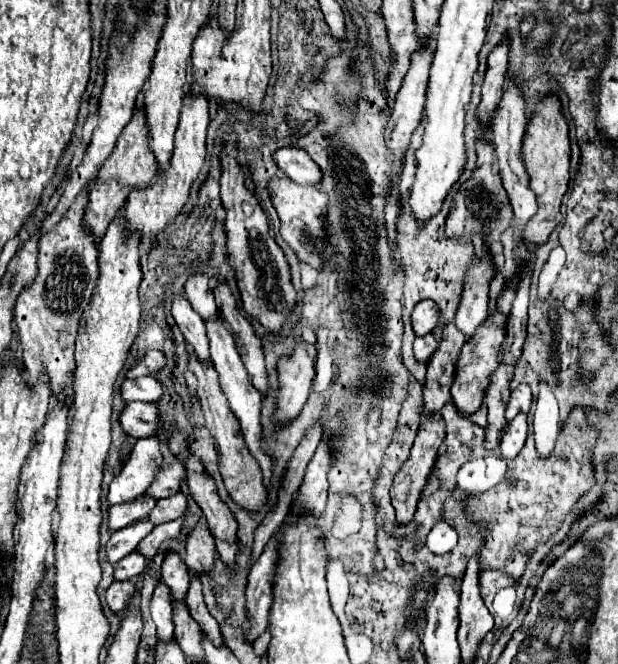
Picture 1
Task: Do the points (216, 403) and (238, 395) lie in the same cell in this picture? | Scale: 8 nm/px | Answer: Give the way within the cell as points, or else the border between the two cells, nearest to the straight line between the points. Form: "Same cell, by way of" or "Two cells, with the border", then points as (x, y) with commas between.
Two cells, with the border (211, 363), (219, 374), (220, 386), (229, 400), (231, 411), (239, 420), (249, 451), (259, 462), (262, 472)

